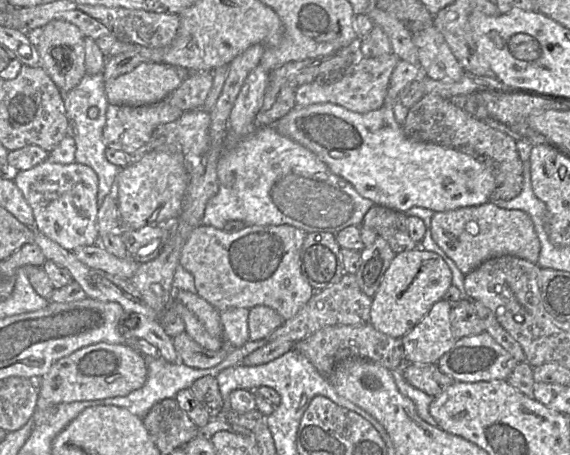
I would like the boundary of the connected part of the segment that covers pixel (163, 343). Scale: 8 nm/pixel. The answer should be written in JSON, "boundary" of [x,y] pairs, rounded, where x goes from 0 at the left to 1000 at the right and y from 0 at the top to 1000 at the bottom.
{"boundary":[[[246,692],[240,714],[228,727],[225,743],[254,745],[270,758],[281,782],[296,798],[314,796],[302,743],[295,738],[275,701],[263,701]]]}

